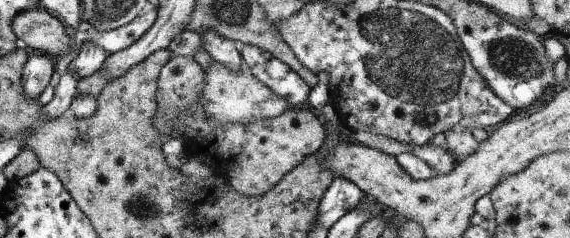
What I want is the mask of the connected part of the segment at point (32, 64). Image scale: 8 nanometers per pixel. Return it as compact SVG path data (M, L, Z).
M42 53L41 56L33 56L23 66L20 85L24 95L34 102L49 85L51 75L55 70L55 60Z

